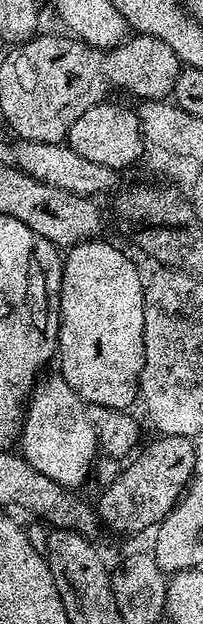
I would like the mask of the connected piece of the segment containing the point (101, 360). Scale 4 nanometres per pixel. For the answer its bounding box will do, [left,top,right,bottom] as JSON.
[57,239,145,409]

